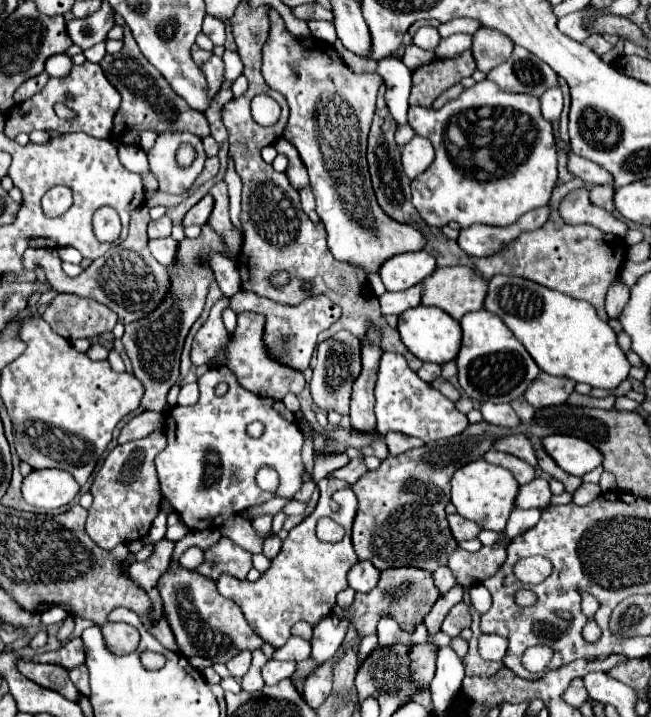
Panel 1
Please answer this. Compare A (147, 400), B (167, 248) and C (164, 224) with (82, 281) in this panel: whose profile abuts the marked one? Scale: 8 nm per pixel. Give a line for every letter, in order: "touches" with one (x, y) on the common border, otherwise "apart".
A: touches (159, 304)
B: touches (154, 257)
C: touches (147, 228)

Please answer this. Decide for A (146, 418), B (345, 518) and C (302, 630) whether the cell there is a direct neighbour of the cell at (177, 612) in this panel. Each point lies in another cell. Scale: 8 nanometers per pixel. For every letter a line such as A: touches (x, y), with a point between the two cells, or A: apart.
A: apart
B: touches (241, 611)
C: apart

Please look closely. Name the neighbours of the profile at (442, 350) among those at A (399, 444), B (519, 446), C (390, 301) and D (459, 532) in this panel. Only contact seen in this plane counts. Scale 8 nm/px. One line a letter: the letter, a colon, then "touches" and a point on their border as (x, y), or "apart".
A: apart
B: apart
C: touches (407, 308)
D: apart

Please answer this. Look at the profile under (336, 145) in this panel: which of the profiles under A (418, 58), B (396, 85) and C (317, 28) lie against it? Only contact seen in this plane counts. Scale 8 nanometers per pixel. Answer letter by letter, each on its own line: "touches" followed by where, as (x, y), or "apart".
A: apart
B: touches (380, 76)
C: touches (321, 40)

